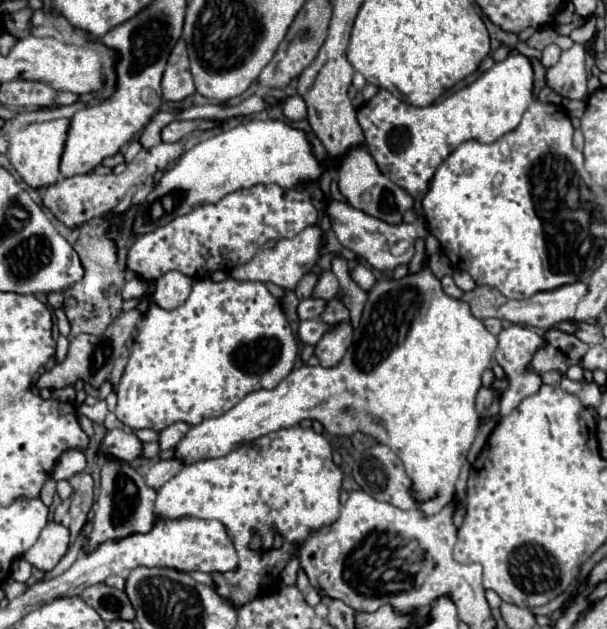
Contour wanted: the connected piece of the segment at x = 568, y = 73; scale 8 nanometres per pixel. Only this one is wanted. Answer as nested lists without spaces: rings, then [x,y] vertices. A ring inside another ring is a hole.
[[[574,43],[568,51],[562,51],[558,63],[546,71],[546,85],[566,99],[586,97],[586,49]]]

